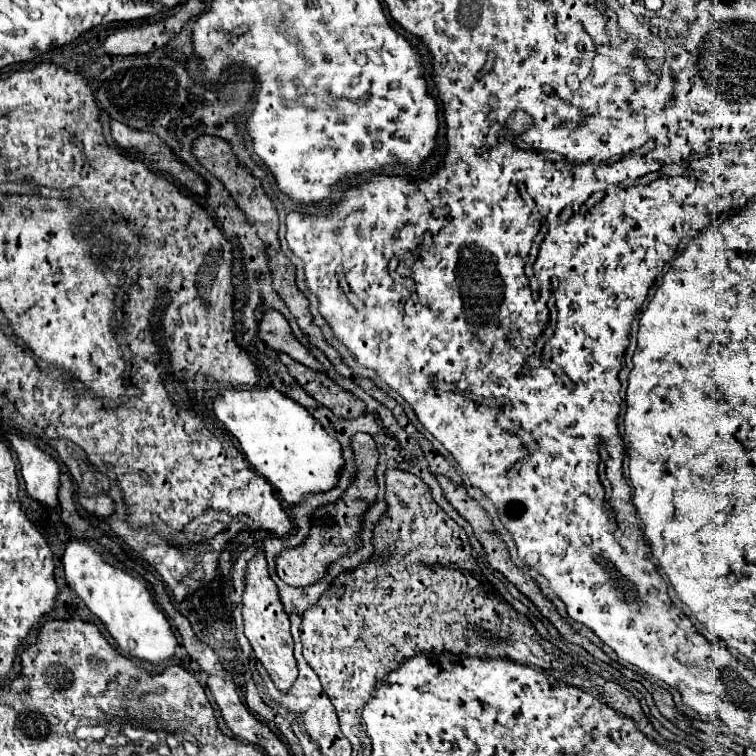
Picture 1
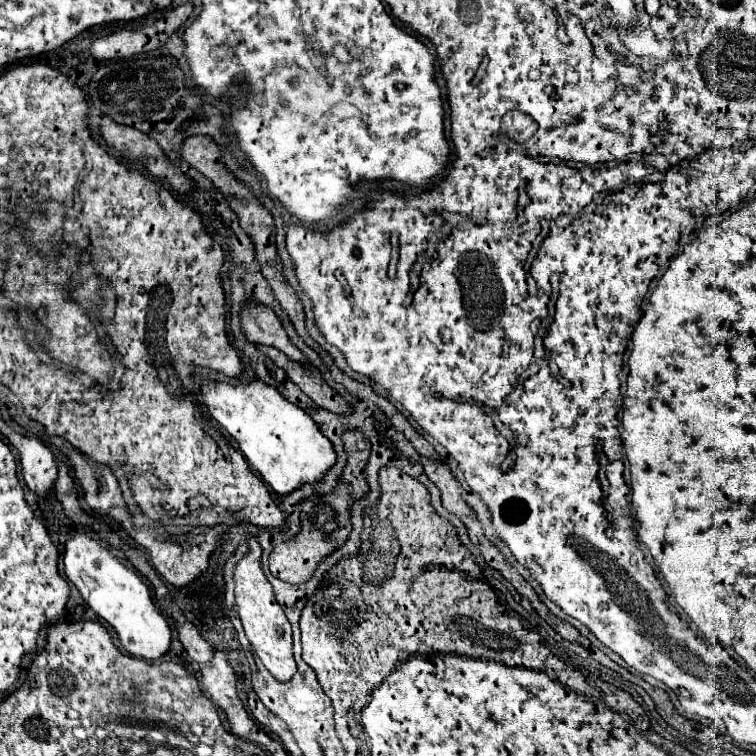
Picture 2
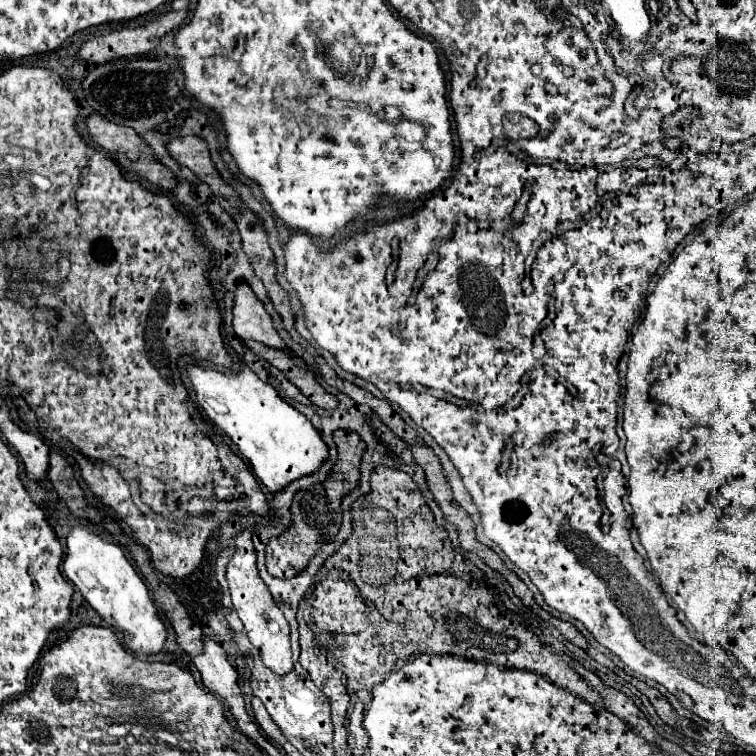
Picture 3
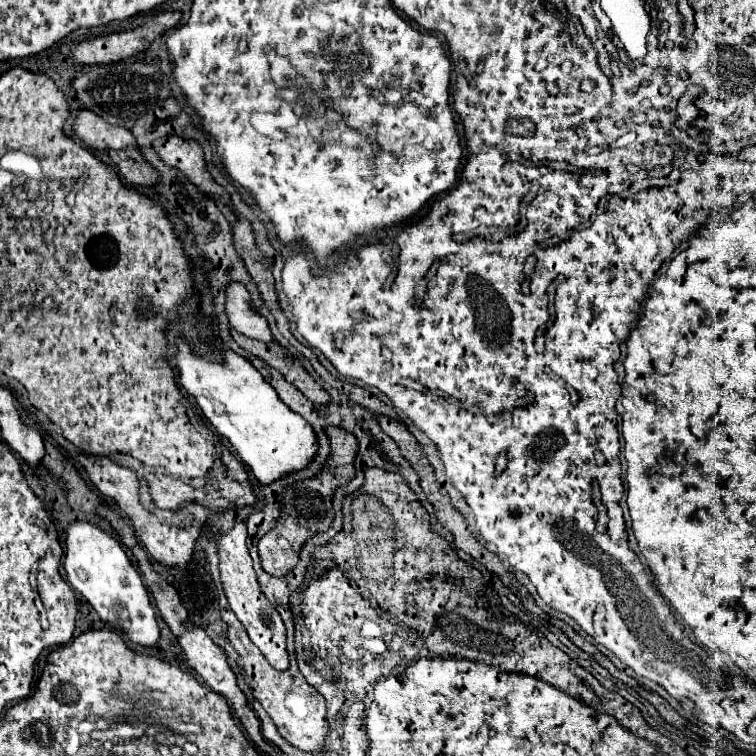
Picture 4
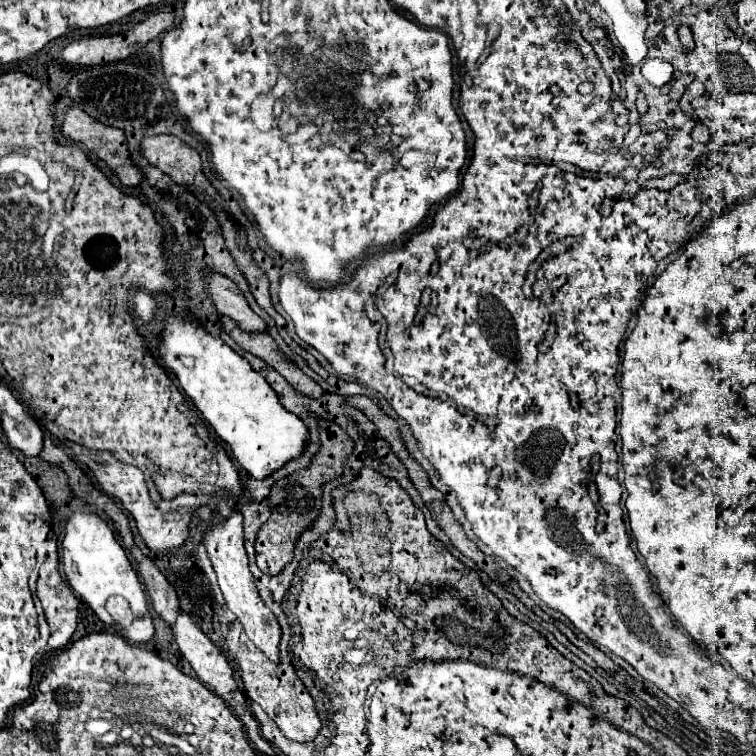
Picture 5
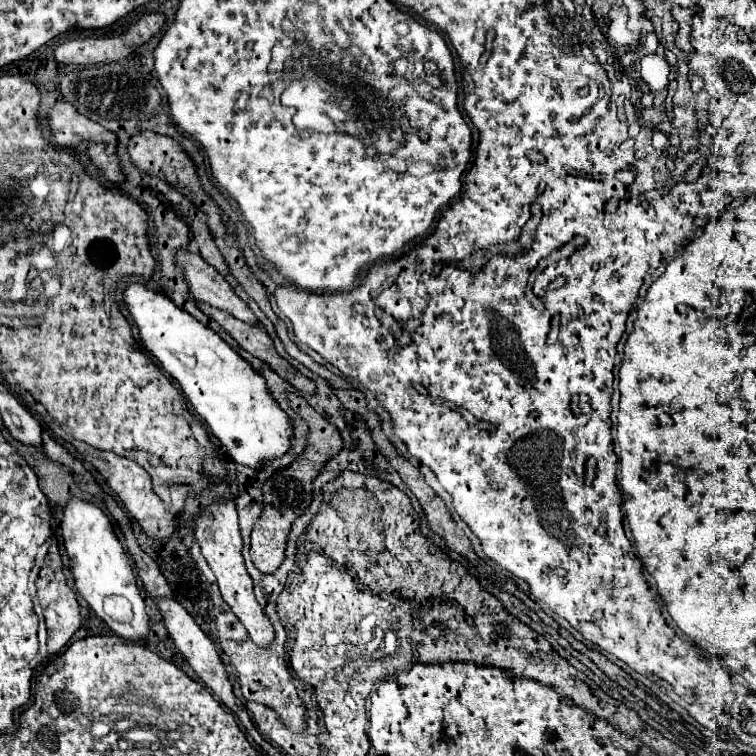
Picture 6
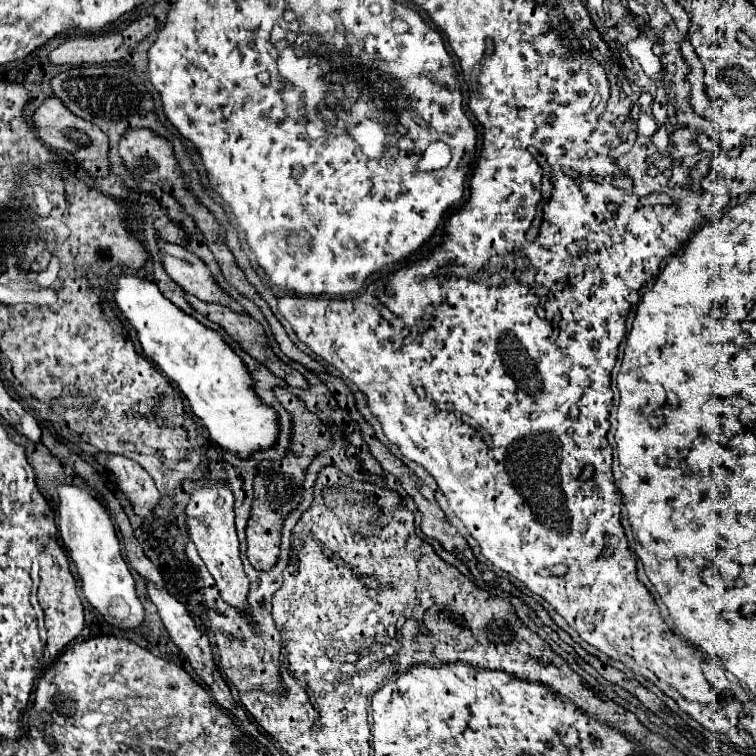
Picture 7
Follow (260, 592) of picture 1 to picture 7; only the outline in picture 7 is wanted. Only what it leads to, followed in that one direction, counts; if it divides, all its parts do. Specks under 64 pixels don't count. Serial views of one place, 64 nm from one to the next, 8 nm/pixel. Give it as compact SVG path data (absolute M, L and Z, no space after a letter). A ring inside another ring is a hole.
M208 480L200 490L190 492L190 502L184 508L186 516L186 526L188 526L188 536L196 544L200 558L204 560L208 572L218 584L220 596L240 608L246 610L246 594L248 594L248 578L242 570L242 560L240 560L240 550L238 550L238 538L236 538L236 528L234 528L234 496L230 488L222 480Z

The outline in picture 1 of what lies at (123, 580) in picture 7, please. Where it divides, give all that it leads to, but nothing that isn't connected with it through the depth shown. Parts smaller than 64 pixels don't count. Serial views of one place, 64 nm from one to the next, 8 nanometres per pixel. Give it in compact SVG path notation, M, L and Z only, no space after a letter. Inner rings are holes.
M72 540L66 546L62 564L68 586L106 624L110 636L118 642L122 652L150 664L160 664L174 656L174 650L178 646L176 636L170 628L168 618L156 608L148 588L128 572L104 562L92 540Z

